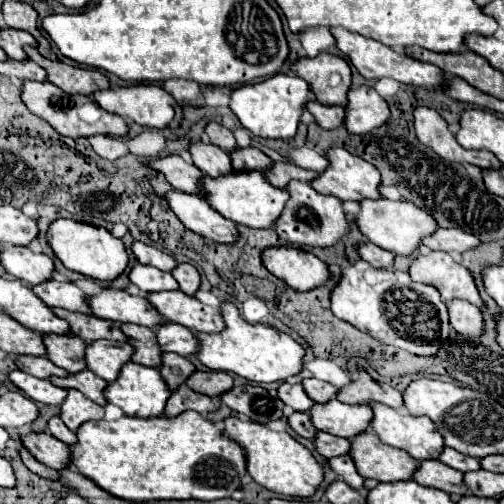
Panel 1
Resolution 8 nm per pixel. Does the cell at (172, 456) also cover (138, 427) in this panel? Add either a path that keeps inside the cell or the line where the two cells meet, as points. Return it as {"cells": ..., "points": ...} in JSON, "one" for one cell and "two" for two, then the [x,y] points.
{"cells":"one","points":[[151,446]]}

